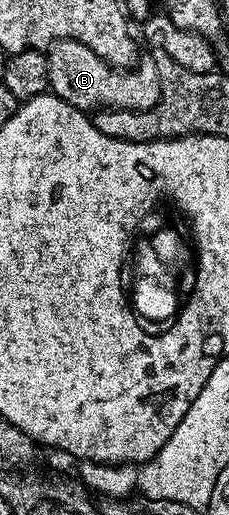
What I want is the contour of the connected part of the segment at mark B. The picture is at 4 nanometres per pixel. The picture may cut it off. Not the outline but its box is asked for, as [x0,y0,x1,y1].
[45,39,159,113]

